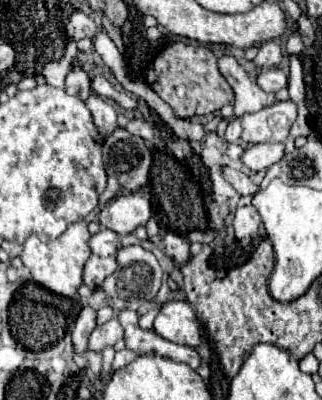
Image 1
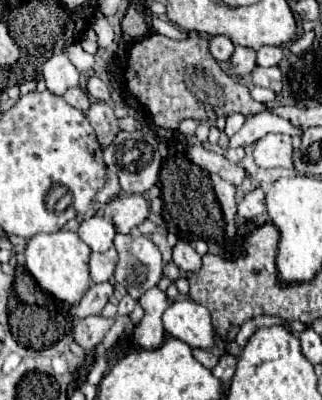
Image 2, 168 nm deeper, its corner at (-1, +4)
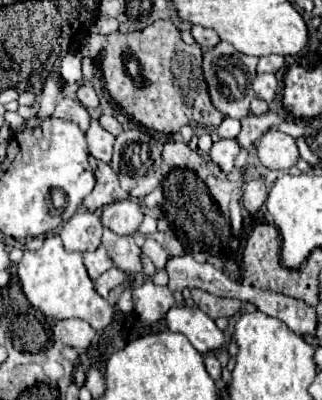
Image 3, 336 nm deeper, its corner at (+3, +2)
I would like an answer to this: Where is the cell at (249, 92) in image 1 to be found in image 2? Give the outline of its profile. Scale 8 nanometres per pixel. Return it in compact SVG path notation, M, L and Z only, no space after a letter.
M213 36L209 42L209 50L217 62L229 62L235 52L235 46L227 36Z

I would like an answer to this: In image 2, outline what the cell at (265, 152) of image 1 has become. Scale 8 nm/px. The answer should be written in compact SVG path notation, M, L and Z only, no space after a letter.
M267 134L253 144L255 164L261 168L287 168L291 156L291 136L287 134Z

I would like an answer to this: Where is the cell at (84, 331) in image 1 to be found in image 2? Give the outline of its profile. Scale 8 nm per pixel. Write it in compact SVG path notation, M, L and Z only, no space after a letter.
M105 282L105 284L93 284L87 294L81 298L81 302L73 308L73 314L77 320L83 320L91 314L101 314L101 310L105 308L109 296L113 294L113 284Z

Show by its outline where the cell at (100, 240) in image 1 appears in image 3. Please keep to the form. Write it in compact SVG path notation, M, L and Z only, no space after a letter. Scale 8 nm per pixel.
M77 212L71 220L67 220L61 226L59 238L67 252L77 250L77 252L81 252L83 259L83 254L87 250L99 248L101 232L103 232L103 224L95 212Z

